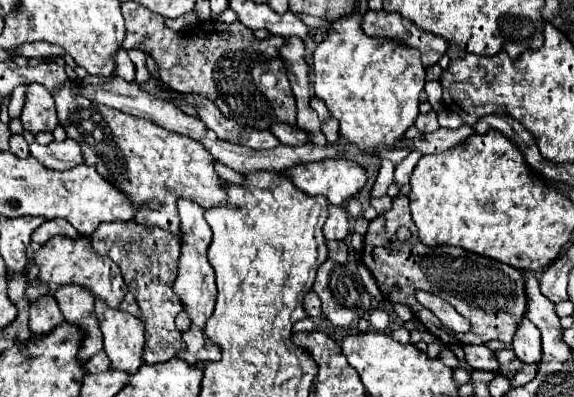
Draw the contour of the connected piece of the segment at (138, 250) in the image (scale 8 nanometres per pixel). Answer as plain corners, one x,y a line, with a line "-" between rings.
112,221
112,223
102,223
90,235
90,239
96,253
110,257
118,263
128,289
134,293
142,309
140,321
146,327
144,361
164,363
176,357
176,353
180,353
186,347
182,333
174,327
176,315
184,311
182,301
172,291
172,283
178,271
178,255
180,255
178,235
172,235
170,231
164,231
160,227
146,227
134,221

